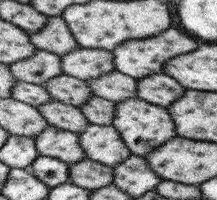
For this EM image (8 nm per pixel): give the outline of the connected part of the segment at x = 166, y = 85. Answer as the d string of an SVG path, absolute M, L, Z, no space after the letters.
M154 73L136 79L136 98L165 108L172 103L178 95L182 95L182 87L174 83L174 79Z

